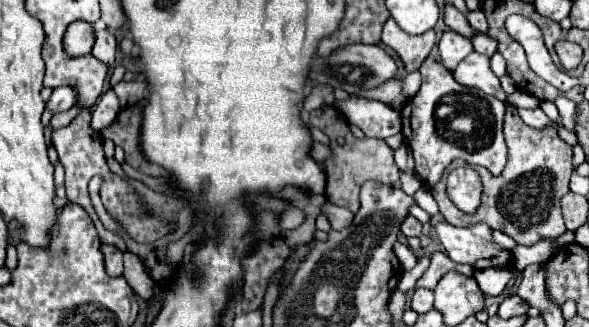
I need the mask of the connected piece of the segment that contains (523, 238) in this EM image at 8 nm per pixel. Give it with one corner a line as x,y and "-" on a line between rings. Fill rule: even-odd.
507,103
507,113
505,113
505,143
507,143
507,165
501,171
499,177
491,177
491,173
485,167
473,167
483,183
483,193
481,193
481,205
477,207
477,211
473,215
467,215
463,211
459,211
459,207
455,207
455,203
451,203
449,195
447,195
447,179
443,177
443,181
439,181
435,187
429,187
429,191
433,193
435,201
439,203
439,211
441,215
455,227
469,227
475,223
487,223
491,229
499,229
505,235
509,235
511,239
515,239
519,245
533,245
543,237
559,237
567,231
565,223
563,223
563,213
559,211
559,199
563,195
569,193
569,179
573,173
573,149
571,145
567,145
565,141
561,141
557,137
555,127
547,127
547,129
531,129
527,127
519,113
517,107

